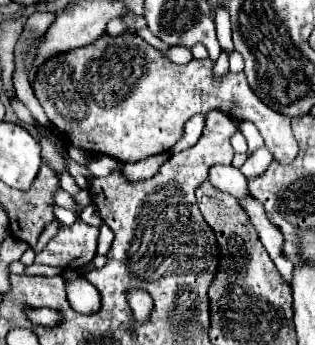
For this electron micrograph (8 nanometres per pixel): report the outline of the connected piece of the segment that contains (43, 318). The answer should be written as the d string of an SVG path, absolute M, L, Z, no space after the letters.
M26 308L26 316L32 324L42 324L42 326L54 326L60 322L60 314L50 308Z

